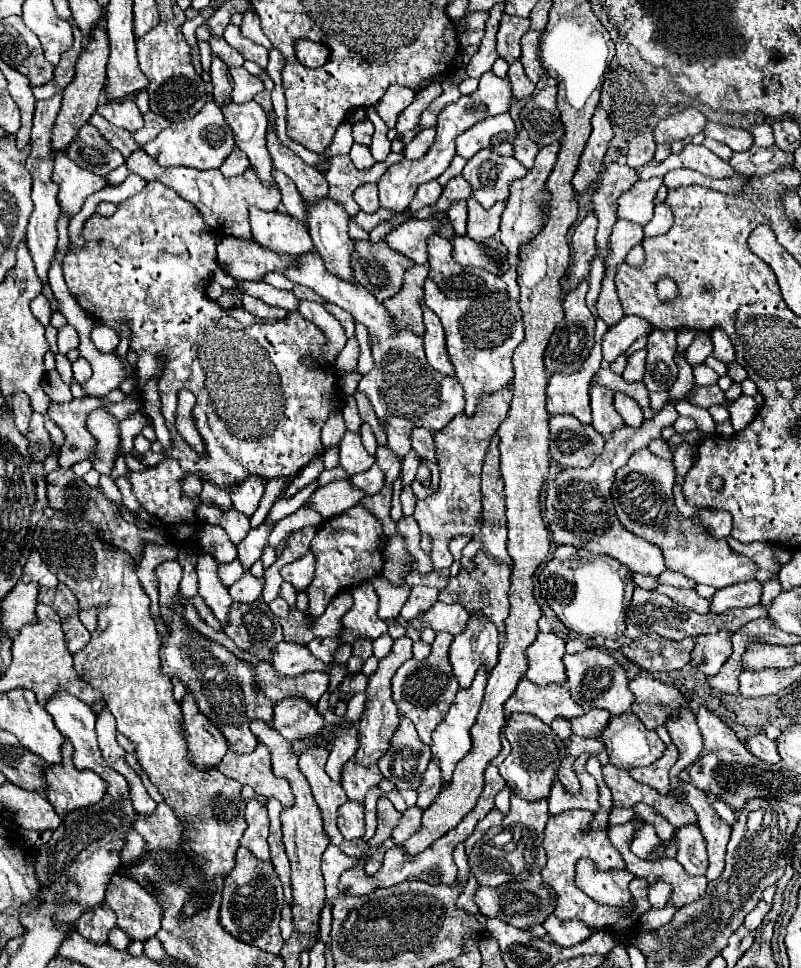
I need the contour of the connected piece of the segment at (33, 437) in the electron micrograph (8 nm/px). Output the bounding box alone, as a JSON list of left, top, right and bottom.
[26,413,52,461]

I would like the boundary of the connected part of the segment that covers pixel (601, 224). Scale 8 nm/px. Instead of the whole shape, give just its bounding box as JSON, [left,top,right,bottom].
[592,161,638,259]

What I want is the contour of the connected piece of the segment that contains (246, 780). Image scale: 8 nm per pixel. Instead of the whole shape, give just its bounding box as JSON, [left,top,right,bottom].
[216,743,292,807]

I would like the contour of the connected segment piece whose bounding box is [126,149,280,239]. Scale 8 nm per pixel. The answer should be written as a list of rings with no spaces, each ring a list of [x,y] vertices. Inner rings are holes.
[[[136,149],[128,159],[126,167],[130,173],[140,175],[146,181],[160,181],[166,187],[174,189],[178,195],[194,203],[200,213],[204,215],[204,221],[218,233],[228,233],[232,237],[240,239],[252,239],[250,237],[250,225],[248,225],[248,207],[262,207],[266,211],[274,211],[280,203],[280,191],[278,189],[264,189],[260,185],[260,179],[248,169],[246,177],[224,177],[220,169],[210,169],[210,171],[198,171],[192,167],[162,167],[156,161],[148,157],[144,149]]]

